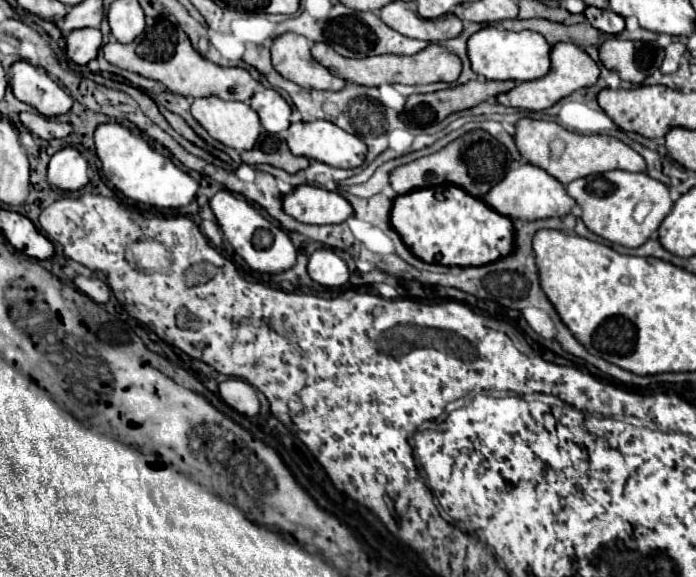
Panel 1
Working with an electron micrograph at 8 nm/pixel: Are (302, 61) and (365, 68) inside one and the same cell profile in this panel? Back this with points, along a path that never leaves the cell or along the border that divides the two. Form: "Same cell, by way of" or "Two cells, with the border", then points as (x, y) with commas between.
Two cells, with the border (312, 44), (311, 55), (329, 69), (333, 75), (341, 77), (341, 79), (346, 81)

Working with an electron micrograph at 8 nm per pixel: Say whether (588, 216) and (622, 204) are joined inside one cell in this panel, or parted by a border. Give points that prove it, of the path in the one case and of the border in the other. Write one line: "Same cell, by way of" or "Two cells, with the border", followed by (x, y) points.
Same cell, by way of (609, 201)

